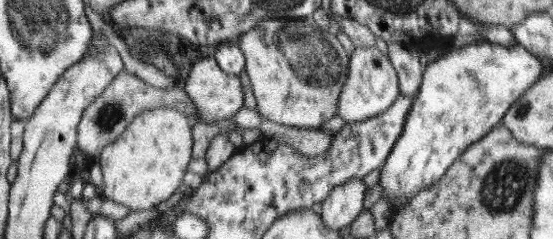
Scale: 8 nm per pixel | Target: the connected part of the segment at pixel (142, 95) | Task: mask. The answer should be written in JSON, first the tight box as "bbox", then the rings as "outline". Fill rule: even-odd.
{"bbox":[78,71,196,157],"outline":[[[124,71],[117,75],[109,86],[89,105],[82,114],[80,133],[78,134],[78,148],[90,157],[98,157],[109,143],[114,142],[126,126],[140,115],[144,110],[151,110],[160,106],[176,108],[185,112],[189,119],[196,119],[196,106],[190,98],[186,97],[182,87],[169,87],[158,89],[134,74]]]}

